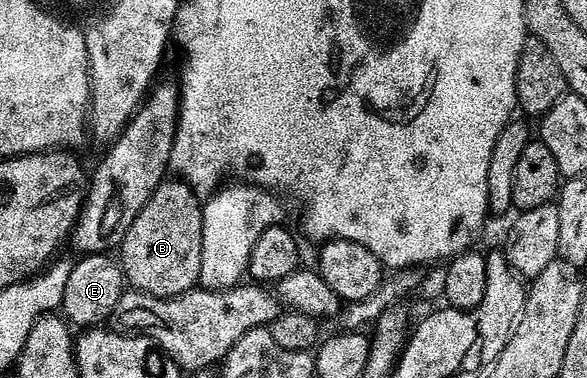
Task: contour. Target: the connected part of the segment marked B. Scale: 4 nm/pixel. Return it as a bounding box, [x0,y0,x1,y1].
[118,178,204,296]

